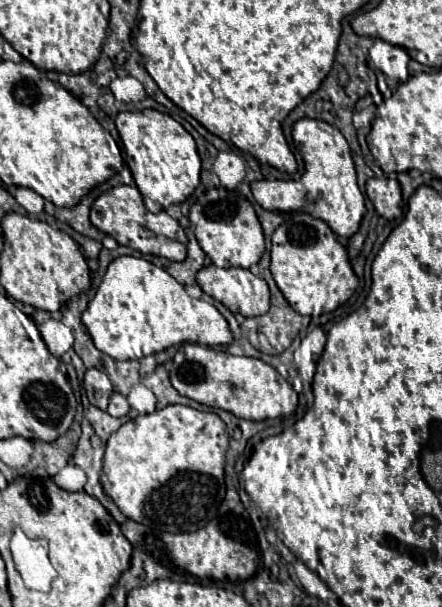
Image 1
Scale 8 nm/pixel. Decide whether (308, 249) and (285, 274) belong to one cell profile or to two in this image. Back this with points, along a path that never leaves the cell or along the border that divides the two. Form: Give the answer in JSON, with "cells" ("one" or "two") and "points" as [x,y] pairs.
{"cells":"one","points":[[292,259]]}

